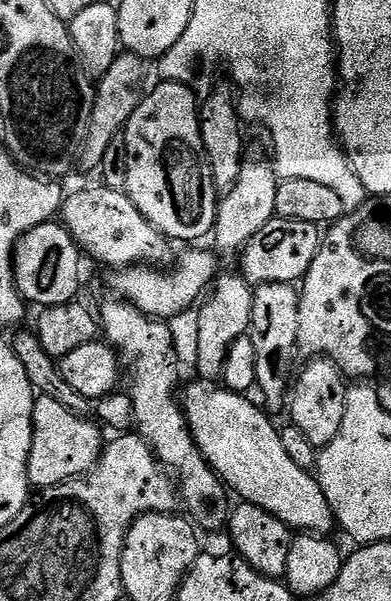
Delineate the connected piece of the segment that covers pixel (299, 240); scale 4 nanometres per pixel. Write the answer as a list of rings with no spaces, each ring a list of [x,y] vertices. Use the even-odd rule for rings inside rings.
[[[277,216],[255,238],[245,243],[240,253],[243,275],[250,284],[292,284],[304,281],[307,270],[311,270],[311,262],[315,262],[315,254],[323,239],[320,227],[311,222],[295,222],[291,218]]]

